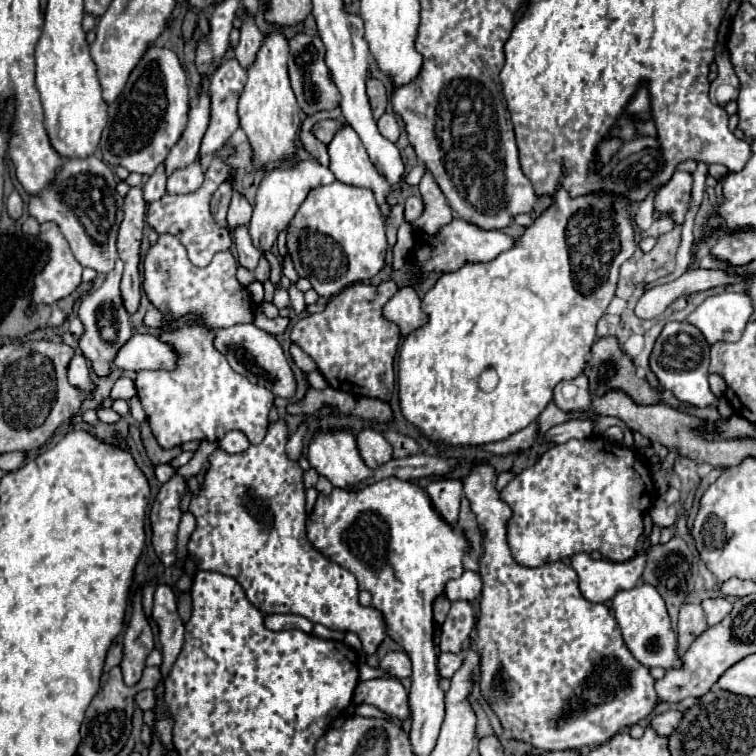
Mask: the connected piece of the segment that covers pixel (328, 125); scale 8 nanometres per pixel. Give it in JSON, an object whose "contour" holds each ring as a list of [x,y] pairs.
{"contour":[[[334,119],[320,121],[320,123],[316,123],[316,125],[312,127],[312,133],[314,133],[314,137],[316,137],[318,141],[322,141],[324,145],[328,145],[328,143],[332,141],[336,129],[340,127],[340,123],[342,123],[342,121],[334,121]]]}

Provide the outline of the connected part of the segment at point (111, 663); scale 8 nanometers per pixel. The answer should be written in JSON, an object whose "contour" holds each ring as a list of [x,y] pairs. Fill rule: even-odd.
{"contour":[[[112,645],[110,651],[108,651],[108,657],[106,657],[104,671],[108,673],[108,671],[110,671],[112,667],[116,667],[120,661],[122,661],[122,647],[120,647],[120,645]]]}

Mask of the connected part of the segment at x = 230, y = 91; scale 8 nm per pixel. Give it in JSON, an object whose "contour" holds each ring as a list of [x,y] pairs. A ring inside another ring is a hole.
{"contour":[[[236,59],[224,61],[210,79],[212,117],[200,145],[200,157],[214,155],[238,129],[238,97],[246,83],[246,69]]]}

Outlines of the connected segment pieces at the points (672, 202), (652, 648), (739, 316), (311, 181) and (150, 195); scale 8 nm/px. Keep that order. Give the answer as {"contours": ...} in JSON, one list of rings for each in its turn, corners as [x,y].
{"contours":[[[[676,171],[668,185],[664,185],[654,197],[654,213],[658,217],[670,215],[674,223],[684,223],[684,215],[688,211],[690,201],[692,175],[684,171]]],[[[646,583],[636,585],[634,589],[620,591],[612,599],[614,617],[622,629],[622,637],[630,653],[644,665],[644,667],[678,667],[678,655],[676,655],[676,635],[670,625],[670,617],[664,605],[664,599],[658,595],[658,591]]],[[[722,291],[698,305],[686,321],[702,331],[710,345],[718,341],[738,341],[754,307],[746,293]]],[[[312,159],[296,161],[290,167],[278,167],[278,169],[268,171],[258,185],[256,205],[254,205],[254,213],[252,213],[252,219],[250,219],[250,235],[252,235],[254,247],[260,249],[260,251],[270,249],[276,243],[278,233],[288,227],[290,219],[294,217],[298,207],[304,203],[306,195],[314,187],[330,185],[334,181],[336,181],[334,173],[328,167],[322,167],[318,161],[312,161]]],[[[160,163],[156,167],[156,171],[148,177],[148,181],[144,183],[142,191],[144,191],[144,201],[146,203],[152,203],[152,201],[158,201],[164,193],[166,193],[166,169],[164,169],[164,163]]]]}

